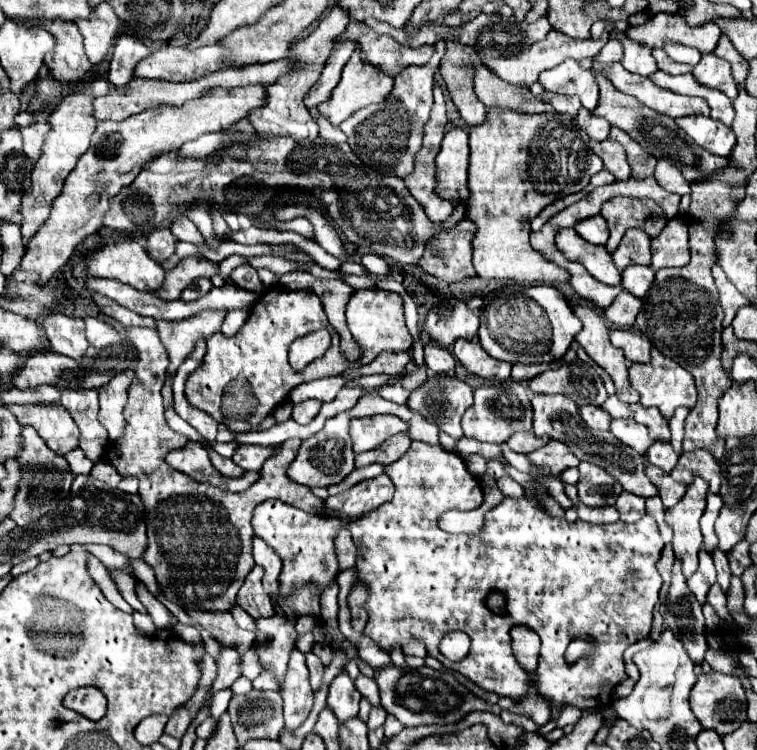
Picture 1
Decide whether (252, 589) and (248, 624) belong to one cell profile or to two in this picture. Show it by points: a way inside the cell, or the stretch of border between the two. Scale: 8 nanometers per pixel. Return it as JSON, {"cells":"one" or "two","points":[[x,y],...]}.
{"cells":"two","points":[[236,605],[240,606],[245,612],[247,612],[247,614],[249,614],[251,618],[255,619]]}

